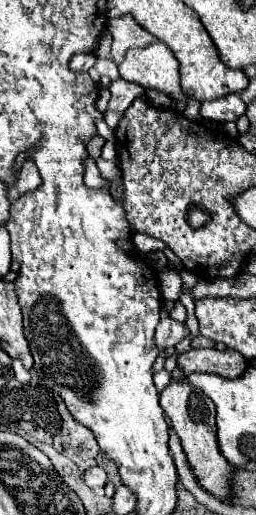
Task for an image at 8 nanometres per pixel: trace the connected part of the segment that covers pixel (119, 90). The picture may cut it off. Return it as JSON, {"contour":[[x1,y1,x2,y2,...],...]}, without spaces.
{"contour":[[117,79,117,81,111,83,109,91,111,91,111,99,109,99,109,107,107,107,107,113,105,113,105,121,107,121,107,125,111,129,115,129,117,123,121,121,125,109,133,103,133,99,143,95,145,89,141,85,137,85,137,83]]}

